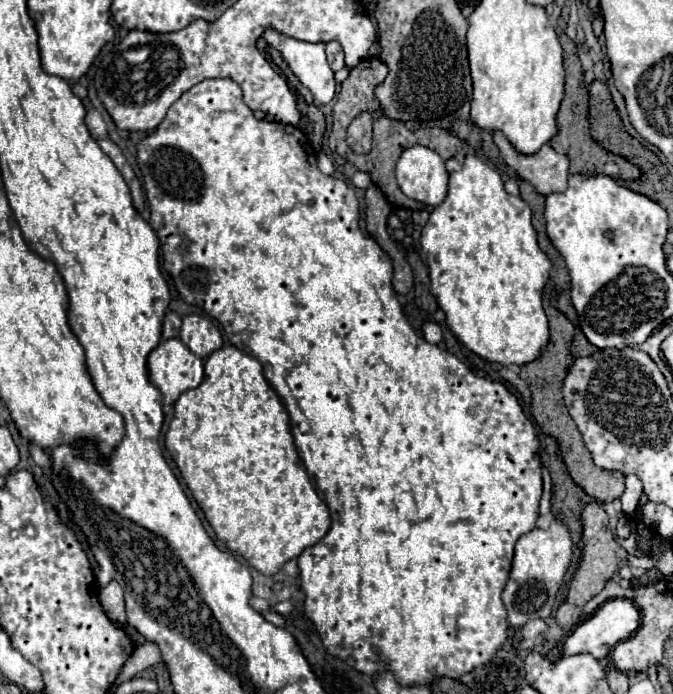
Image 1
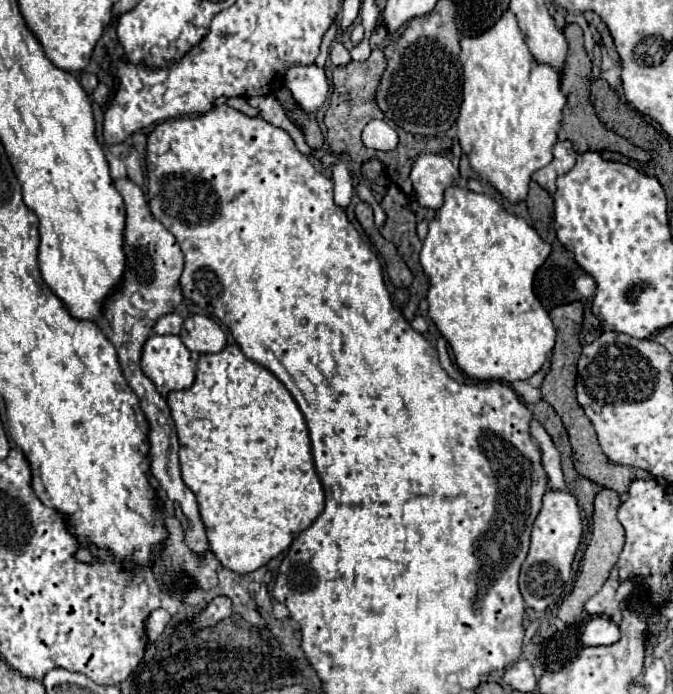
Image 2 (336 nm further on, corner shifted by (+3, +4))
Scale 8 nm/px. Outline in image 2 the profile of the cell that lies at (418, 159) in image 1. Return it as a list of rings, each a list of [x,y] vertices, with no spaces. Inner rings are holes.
[[[421,154],[413,160],[411,182],[415,198],[423,208],[439,210],[443,204],[443,192],[455,182],[457,170],[449,158],[439,154]]]

